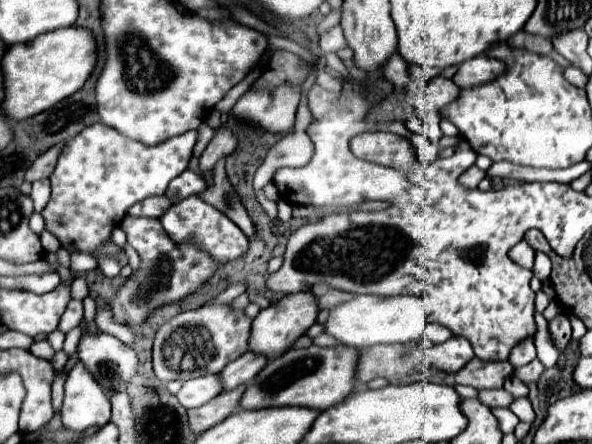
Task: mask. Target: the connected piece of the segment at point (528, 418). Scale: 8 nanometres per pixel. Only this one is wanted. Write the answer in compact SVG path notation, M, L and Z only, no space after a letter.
M514 398L514 402L508 406L522 422L532 422L534 420L534 410L530 406L528 398Z

